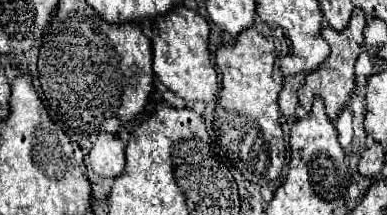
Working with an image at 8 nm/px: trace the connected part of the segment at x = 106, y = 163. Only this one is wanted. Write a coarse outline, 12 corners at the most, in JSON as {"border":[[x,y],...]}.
{"border":[[99,134],[89,152],[91,168],[105,178],[125,170],[125,144]]}

